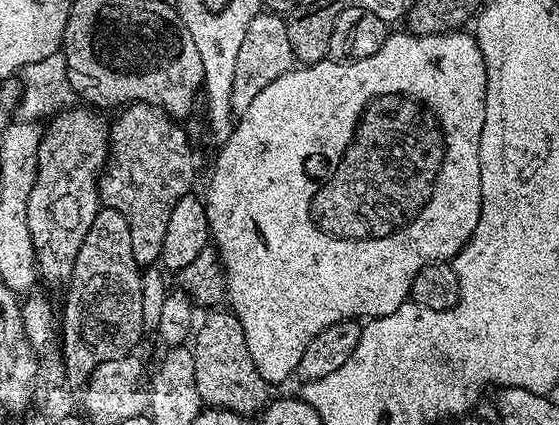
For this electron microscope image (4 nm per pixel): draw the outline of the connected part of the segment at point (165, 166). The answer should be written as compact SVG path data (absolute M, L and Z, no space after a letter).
M129 103L120 113L116 120L111 120L108 129L108 161L98 175L100 202L126 217L134 261L137 268L145 269L160 263L162 237L166 237L166 224L170 221L170 213L174 205L178 205L178 201L182 201L182 197L186 197L193 190L196 167L192 164L192 147L188 144L188 135L180 128L183 126L162 109L149 103Z

